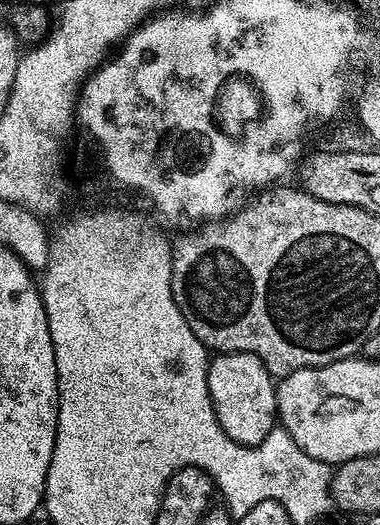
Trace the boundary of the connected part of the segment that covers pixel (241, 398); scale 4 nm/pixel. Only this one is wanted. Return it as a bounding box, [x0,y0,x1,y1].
[208,352,277,447]

